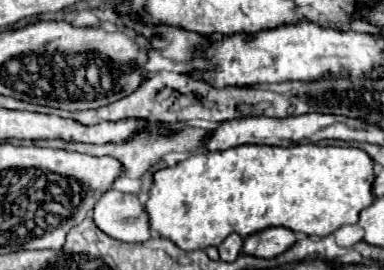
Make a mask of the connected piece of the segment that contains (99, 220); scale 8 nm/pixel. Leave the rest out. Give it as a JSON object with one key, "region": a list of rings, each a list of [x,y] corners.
{"region":[[[107,191],[97,201],[93,209],[93,219],[97,227],[113,239],[127,243],[143,243],[151,239],[145,205],[133,193]]]}

